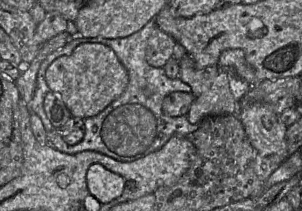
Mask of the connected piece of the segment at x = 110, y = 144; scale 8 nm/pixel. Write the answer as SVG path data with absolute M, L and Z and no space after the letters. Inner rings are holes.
M151 19L139 31L124 38L88 38L88 42L102 43L114 51L125 67L129 81L122 94L103 111L84 119L84 137L79 143L66 143L60 130L47 132L47 139L52 147L66 154L96 151L115 160L128 162L160 149L173 136L187 136L198 129L199 124L190 123L186 115L170 117L162 110L162 102L167 95L177 91L190 93L191 87L179 78L169 79L163 67L156 68L147 63L147 40L156 26L155 20Z

